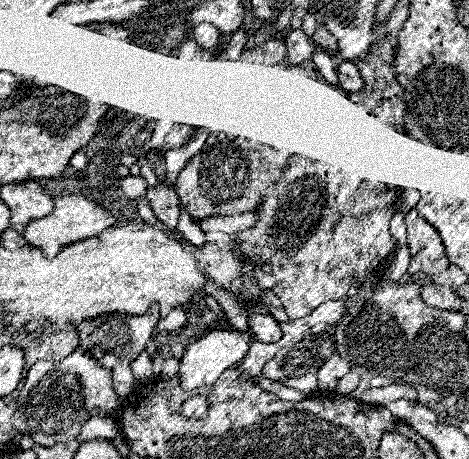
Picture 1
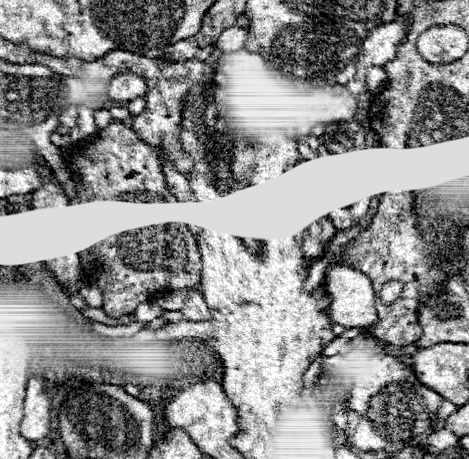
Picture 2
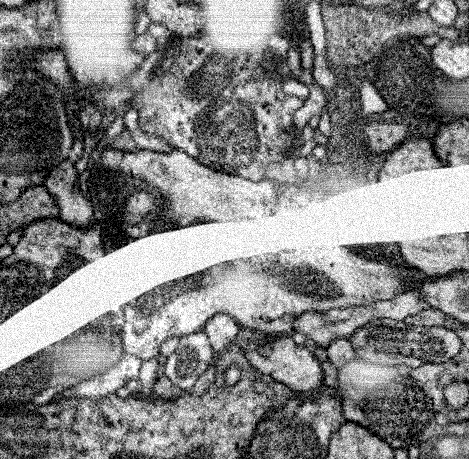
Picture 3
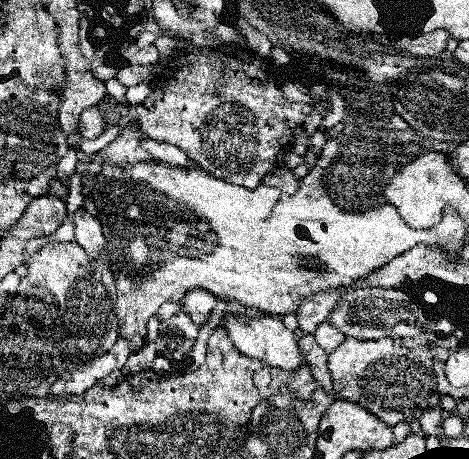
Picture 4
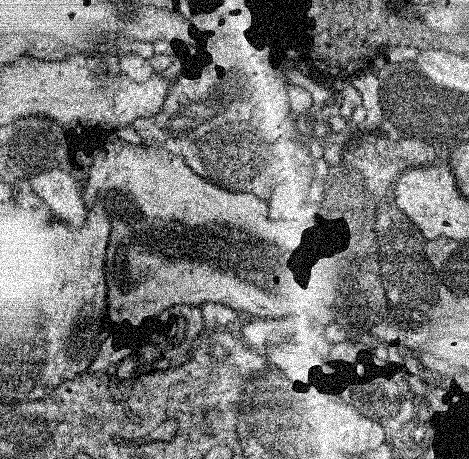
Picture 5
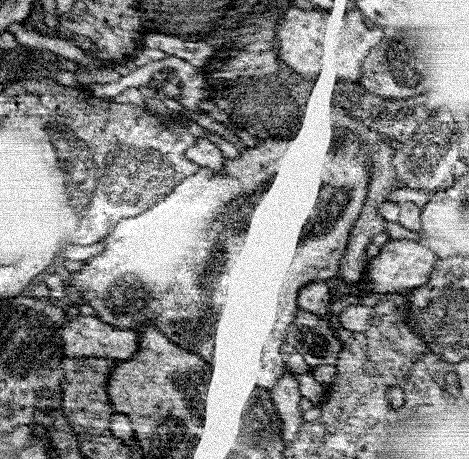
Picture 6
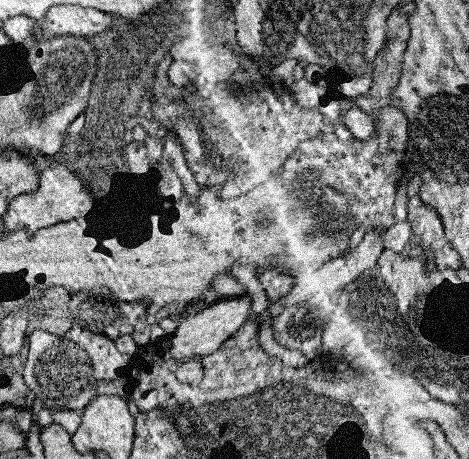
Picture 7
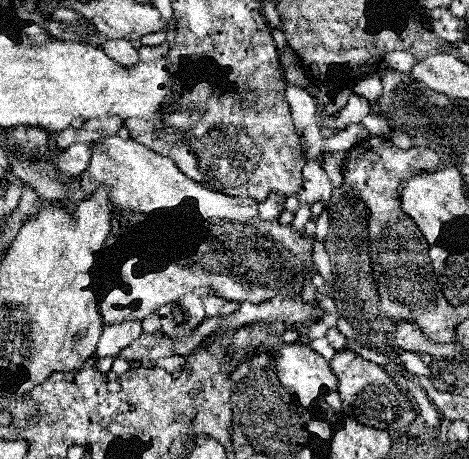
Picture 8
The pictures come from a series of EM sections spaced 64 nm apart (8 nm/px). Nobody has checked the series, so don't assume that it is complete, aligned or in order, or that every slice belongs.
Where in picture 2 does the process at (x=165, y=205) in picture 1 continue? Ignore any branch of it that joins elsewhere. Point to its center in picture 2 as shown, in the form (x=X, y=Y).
(x=197, y=309)

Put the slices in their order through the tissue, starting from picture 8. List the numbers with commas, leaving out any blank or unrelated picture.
8, 5, 6, 3, 4, 2, 7, 1

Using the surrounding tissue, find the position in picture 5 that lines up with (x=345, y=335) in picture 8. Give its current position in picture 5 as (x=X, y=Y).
(x=343, y=329)

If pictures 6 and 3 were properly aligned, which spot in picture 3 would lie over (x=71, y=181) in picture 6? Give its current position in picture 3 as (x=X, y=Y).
(x=192, y=78)

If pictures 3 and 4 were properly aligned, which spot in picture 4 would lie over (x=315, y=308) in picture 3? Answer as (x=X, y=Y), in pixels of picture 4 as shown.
(x=304, y=290)

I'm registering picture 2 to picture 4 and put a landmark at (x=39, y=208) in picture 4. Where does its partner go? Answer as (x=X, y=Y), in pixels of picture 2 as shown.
(x=209, y=17)

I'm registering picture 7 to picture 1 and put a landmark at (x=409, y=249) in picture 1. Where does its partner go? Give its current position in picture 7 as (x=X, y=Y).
(x=407, y=230)

